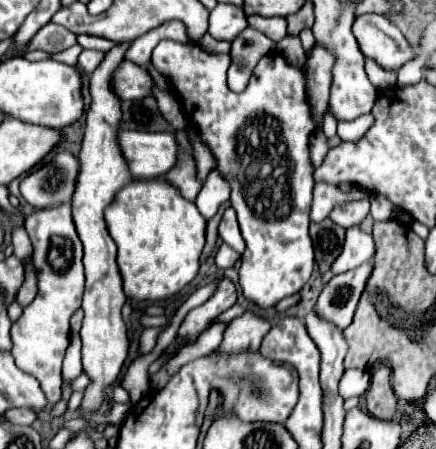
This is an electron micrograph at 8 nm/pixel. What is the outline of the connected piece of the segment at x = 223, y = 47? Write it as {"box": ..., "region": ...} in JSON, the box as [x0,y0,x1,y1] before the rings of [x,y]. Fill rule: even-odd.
{"box":[199,33,231,53],"region":[[[209,33],[203,35],[203,39],[199,41],[199,45],[201,45],[207,53],[229,53],[229,49],[231,49],[231,41],[213,39]]]}

